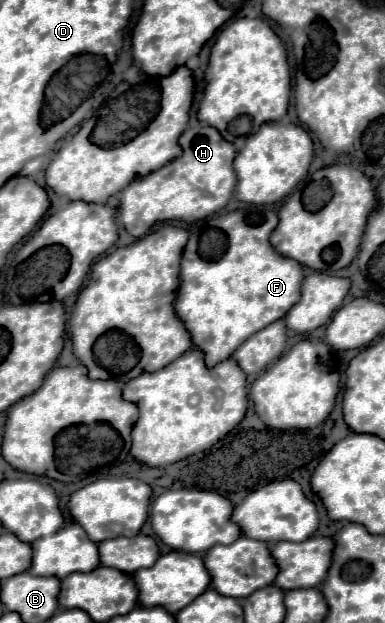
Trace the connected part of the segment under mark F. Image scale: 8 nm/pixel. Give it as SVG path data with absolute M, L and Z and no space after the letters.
M248 206L190 228L174 312L190 332L194 346L204 352L208 368L228 360L248 336L280 320L300 300L304 268L296 260L276 254L270 246L268 236L276 224L274 208Z

